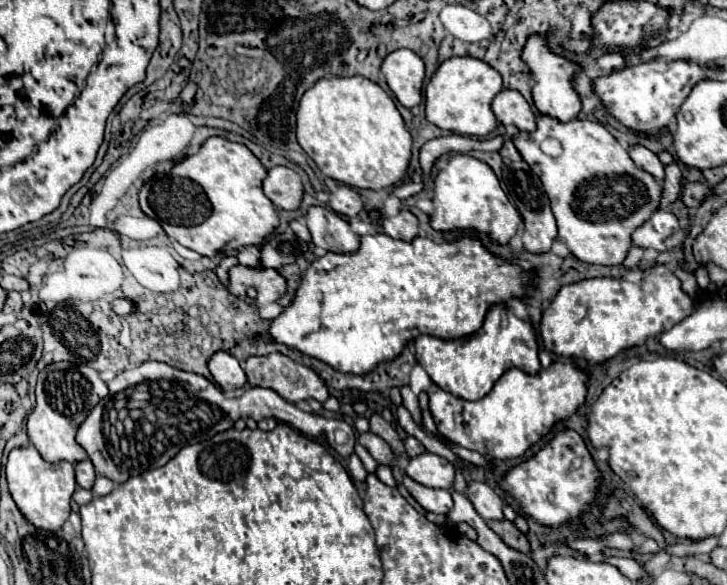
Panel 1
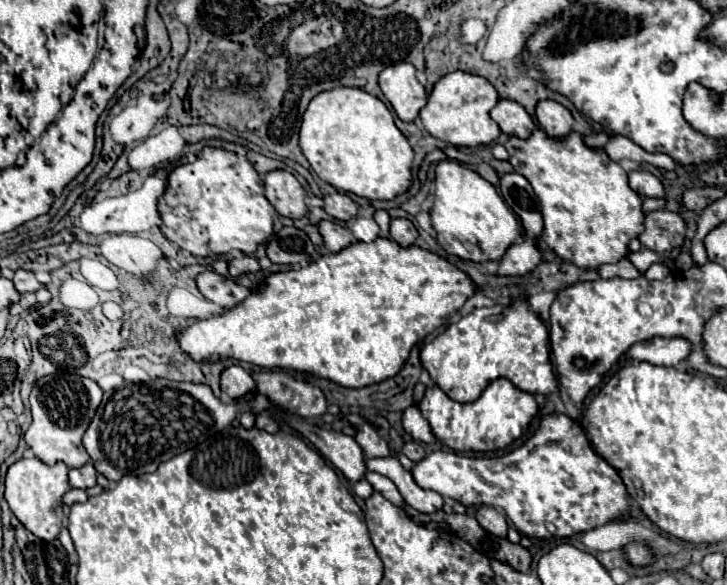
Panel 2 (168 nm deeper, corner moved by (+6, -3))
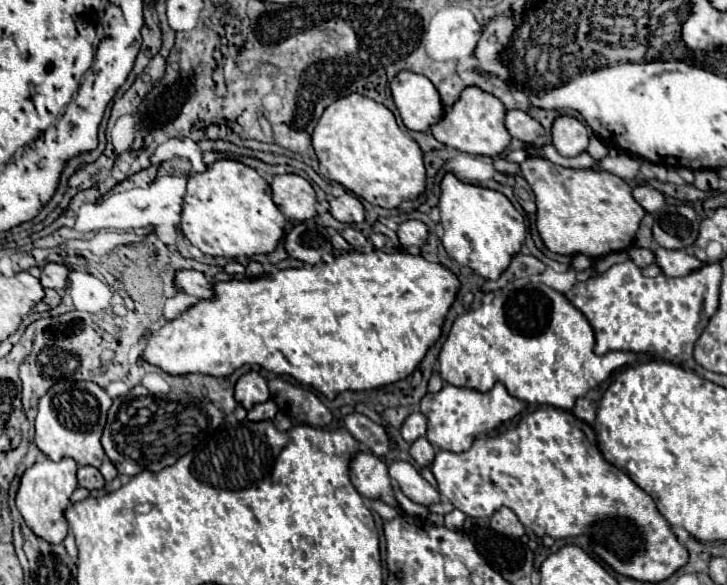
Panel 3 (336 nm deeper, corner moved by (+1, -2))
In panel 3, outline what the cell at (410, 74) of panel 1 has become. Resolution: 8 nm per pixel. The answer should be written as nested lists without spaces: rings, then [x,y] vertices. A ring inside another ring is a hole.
[[[399,73],[391,81],[393,101],[403,125],[411,131],[429,131],[443,117],[443,105],[433,83],[417,73]]]

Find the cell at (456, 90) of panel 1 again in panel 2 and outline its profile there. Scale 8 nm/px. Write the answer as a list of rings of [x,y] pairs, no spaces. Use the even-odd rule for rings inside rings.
[[[456,70],[456,72],[442,76],[434,84],[434,90],[428,96],[426,106],[420,110],[420,118],[426,130],[434,138],[454,144],[454,146],[476,148],[482,144],[490,144],[492,140],[500,136],[498,124],[490,118],[490,110],[496,102],[498,102],[498,92],[486,78]]]

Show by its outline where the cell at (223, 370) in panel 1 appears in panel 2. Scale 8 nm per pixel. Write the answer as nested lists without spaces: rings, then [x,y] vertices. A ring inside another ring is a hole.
[[[228,366],[220,374],[220,388],[222,388],[222,392],[228,398],[234,400],[234,398],[240,398],[246,392],[254,390],[256,386],[254,386],[252,376],[244,368],[240,368],[240,366]]]

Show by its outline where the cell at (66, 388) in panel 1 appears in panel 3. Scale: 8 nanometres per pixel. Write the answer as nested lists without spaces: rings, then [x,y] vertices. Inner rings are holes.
[[[61,381],[59,385],[53,385],[39,401],[39,411],[35,419],[35,443],[37,447],[51,459],[61,461],[63,457],[71,457],[77,461],[77,465],[93,465],[101,467],[105,459],[105,451],[101,447],[101,435],[107,421],[107,411],[111,407],[111,397],[95,383],[89,381]]]

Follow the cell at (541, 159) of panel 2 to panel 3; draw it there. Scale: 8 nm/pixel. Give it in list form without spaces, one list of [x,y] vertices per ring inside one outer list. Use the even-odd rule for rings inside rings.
[[[535,157],[521,163],[521,169],[523,177],[533,187],[537,201],[537,231],[549,251],[559,255],[583,253],[589,257],[603,257],[613,251],[625,251],[633,245],[645,209],[633,199],[631,187],[623,179],[605,171],[597,173],[591,169],[565,169],[561,165],[553,165],[547,159],[535,159]]]

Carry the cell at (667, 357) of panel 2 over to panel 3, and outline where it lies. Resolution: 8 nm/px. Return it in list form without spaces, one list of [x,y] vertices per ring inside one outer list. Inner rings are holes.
[[[533,281],[521,289],[511,291],[509,295],[497,295],[491,303],[481,305],[479,309],[455,319],[449,337],[439,353],[441,377],[451,385],[471,387],[479,391],[487,391],[493,387],[493,383],[501,381],[507,391],[519,401],[553,405],[557,409],[571,411],[579,397],[585,397],[615,369],[639,361],[637,353],[627,351],[611,351],[599,357],[593,353],[593,345],[595,335],[587,317],[575,305],[571,305],[571,301],[563,293],[551,289],[545,283]]]

